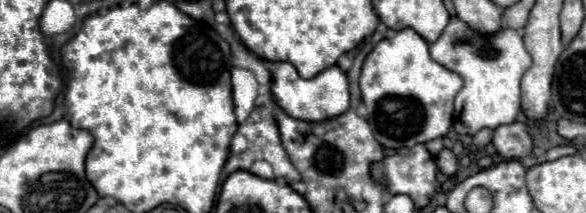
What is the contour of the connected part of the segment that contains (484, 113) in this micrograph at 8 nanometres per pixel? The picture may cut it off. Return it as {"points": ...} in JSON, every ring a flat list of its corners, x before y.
{"points":[[457,16,445,26,437,42,429,44,431,58,457,72,463,78,463,88,455,98,455,122,453,128,461,136,473,136,481,128,499,128,515,122,521,110,519,80,529,70,531,56,523,46,523,38,513,28,503,28,495,34,477,34]]}

